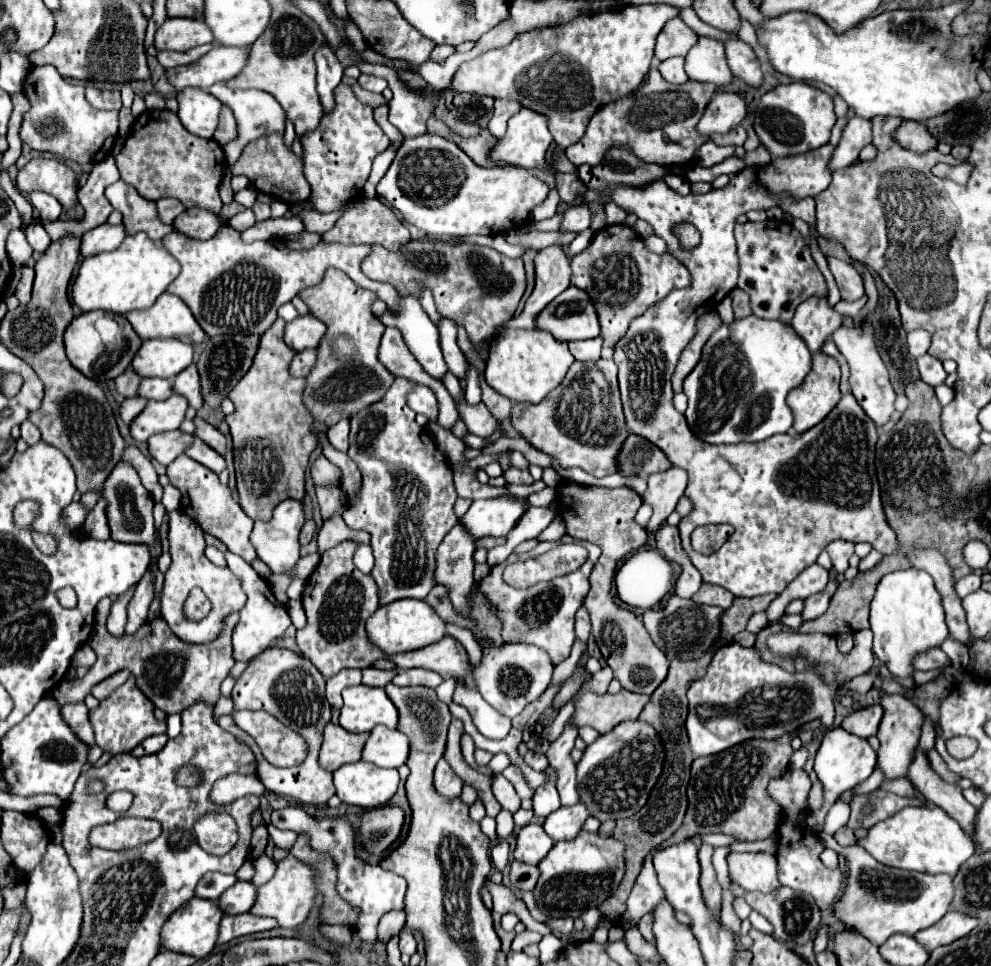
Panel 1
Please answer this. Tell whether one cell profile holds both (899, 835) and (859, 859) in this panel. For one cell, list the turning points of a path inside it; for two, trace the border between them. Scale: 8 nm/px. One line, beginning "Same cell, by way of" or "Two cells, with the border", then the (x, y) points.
Two cells, with the border (857, 845), (864, 848), (873, 858), (877, 859), (877, 862), (885, 864), (885, 866), (927, 874), (945, 873), (953, 877)

